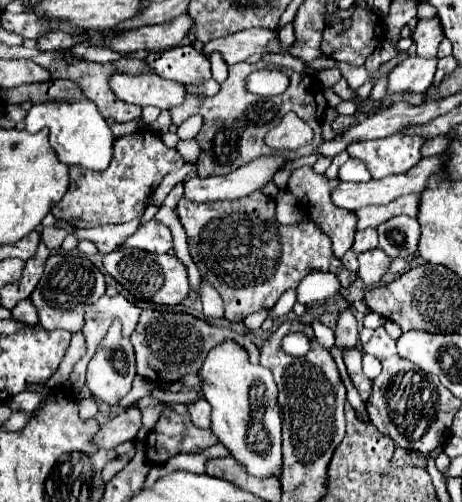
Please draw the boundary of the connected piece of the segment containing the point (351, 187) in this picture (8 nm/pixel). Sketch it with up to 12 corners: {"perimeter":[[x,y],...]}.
{"perimeter":[[444,154],[422,158],[406,174],[340,182],[332,202],[344,210],[388,204],[422,192]]}

